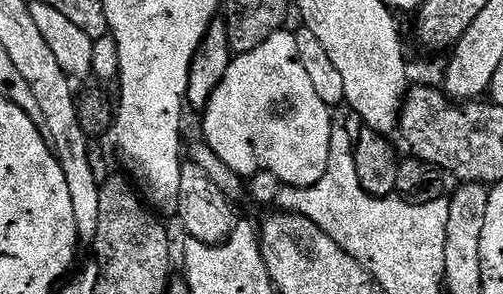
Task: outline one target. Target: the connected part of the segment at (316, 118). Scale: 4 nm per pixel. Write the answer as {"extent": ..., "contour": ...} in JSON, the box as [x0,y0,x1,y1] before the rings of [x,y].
{"extent":[202,31,333,189],"contour":[[[280,31],[273,34],[269,39],[265,39],[265,43],[261,43],[261,47],[257,47],[248,53],[240,53],[232,60],[229,71],[225,71],[225,79],[221,79],[217,91],[213,91],[213,95],[207,100],[206,109],[202,110],[202,140],[229,168],[235,170],[240,178],[250,179],[255,173],[272,172],[284,186],[293,189],[308,189],[309,186],[316,185],[320,181],[329,167],[329,143],[331,142],[331,126],[333,124],[333,118],[331,118],[332,110],[325,103],[321,103],[320,97],[317,96],[317,91],[313,91],[313,82],[309,80],[305,67],[301,67],[295,33],[287,32]]]}

